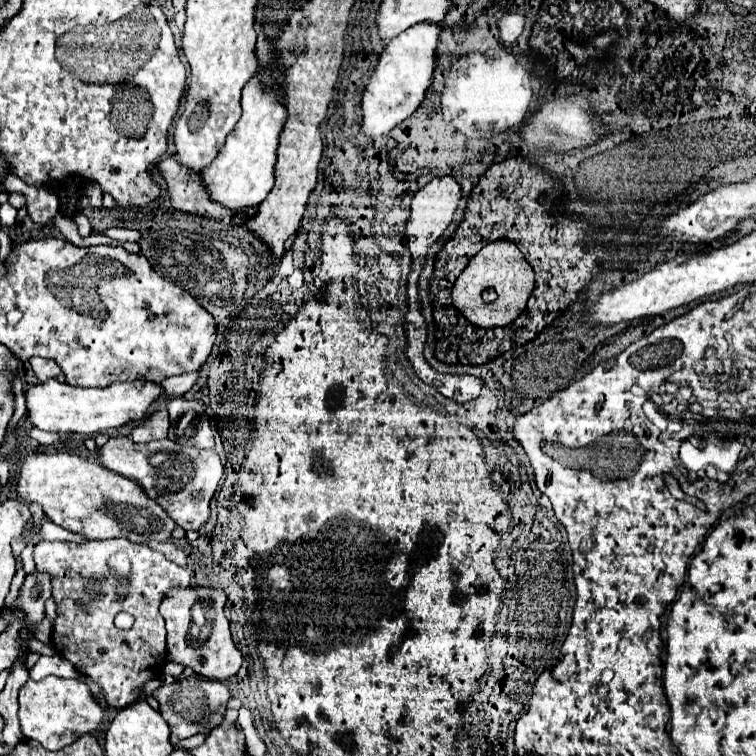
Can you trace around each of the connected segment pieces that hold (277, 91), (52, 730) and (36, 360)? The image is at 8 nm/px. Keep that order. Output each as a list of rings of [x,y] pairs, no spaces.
[[[272,58],[260,72],[256,72],[242,90],[242,116],[236,128],[228,134],[224,148],[216,160],[202,170],[212,200],[232,210],[246,210],[258,206],[274,186],[276,150],[284,130],[288,110],[284,100],[284,66]]]
[[[48,676],[40,682],[28,680],[20,688],[18,702],[18,718],[24,738],[38,740],[46,750],[62,750],[64,746],[76,742],[76,738],[80,738],[82,734],[94,732],[104,718],[104,710],[82,680],[66,680],[58,676]]]
[[[34,356],[34,358],[30,358],[30,366],[32,366],[32,370],[34,370],[34,374],[38,376],[40,382],[46,382],[50,378],[62,378],[64,376],[62,368],[54,360],[46,360],[46,358]]]

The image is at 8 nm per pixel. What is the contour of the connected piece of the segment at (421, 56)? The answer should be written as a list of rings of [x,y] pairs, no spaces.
[[[420,22],[386,44],[384,52],[380,54],[378,68],[362,94],[362,130],[368,138],[388,134],[394,126],[404,122],[420,108],[438,64],[436,48],[440,44],[442,30],[444,28],[440,22]]]

